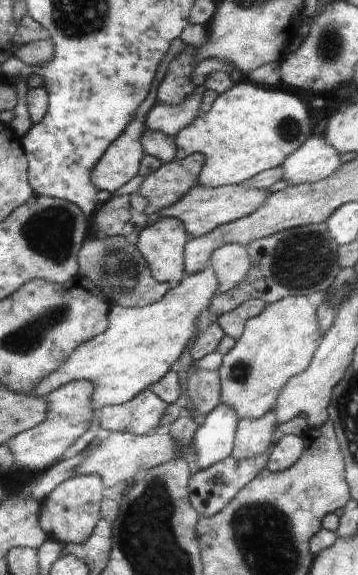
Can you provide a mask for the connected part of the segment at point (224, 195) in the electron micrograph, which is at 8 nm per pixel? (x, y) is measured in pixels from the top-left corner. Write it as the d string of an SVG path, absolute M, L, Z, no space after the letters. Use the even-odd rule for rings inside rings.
M243 184L221 187L194 186L177 203L173 203L173 205L165 207L165 210L153 215L152 221L162 217L179 219L181 223L185 224L189 235L201 237L209 234L209 231L216 230L217 227L245 218L247 215L252 215L253 211L256 211L257 207L263 205L265 199L268 199L274 190L253 189L253 187Z

